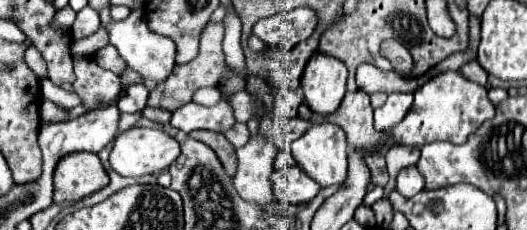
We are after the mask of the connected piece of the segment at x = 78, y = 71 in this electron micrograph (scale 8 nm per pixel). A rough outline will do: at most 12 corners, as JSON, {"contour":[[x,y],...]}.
{"contour":[[92,56],[74,62],[74,92],[88,108],[114,100],[118,76]]}

